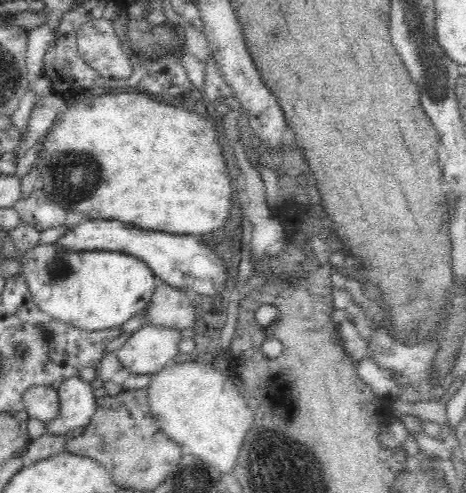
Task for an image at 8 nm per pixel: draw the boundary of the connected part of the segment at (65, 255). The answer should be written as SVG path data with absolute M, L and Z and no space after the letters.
M38 243L21 256L21 276L29 288L32 301L54 319L85 331L120 327L135 314L146 309L158 286L158 280L146 262L121 252L72 251L52 244Z

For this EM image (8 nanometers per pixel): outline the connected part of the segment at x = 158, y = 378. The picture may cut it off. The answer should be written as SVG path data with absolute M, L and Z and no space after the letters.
M198 360L172 362L152 374L146 391L155 424L181 446L184 455L196 456L220 474L233 472L244 438L256 417L237 388L226 382L222 372Z

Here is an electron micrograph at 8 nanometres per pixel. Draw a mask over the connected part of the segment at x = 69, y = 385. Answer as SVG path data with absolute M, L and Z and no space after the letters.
M77 374L65 380L58 387L58 396L59 396L59 414L58 417L50 422L45 423L46 435L62 436L75 434L81 431L84 426L88 425L94 414L96 413L96 397L94 396L95 388L92 385L84 381Z

